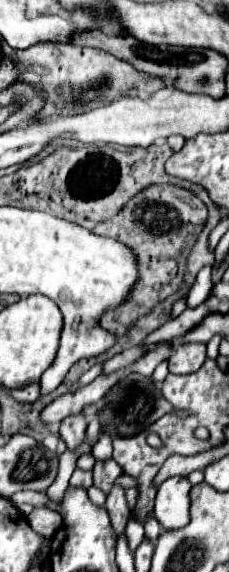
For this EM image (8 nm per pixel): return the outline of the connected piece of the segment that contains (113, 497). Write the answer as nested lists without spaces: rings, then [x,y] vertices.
[[[114,486],[106,498],[106,512],[110,516],[110,522],[112,522],[112,528],[116,530],[116,534],[120,536],[126,528],[126,522],[130,518],[130,510],[126,506],[126,498],[124,498],[124,488],[120,486]]]

